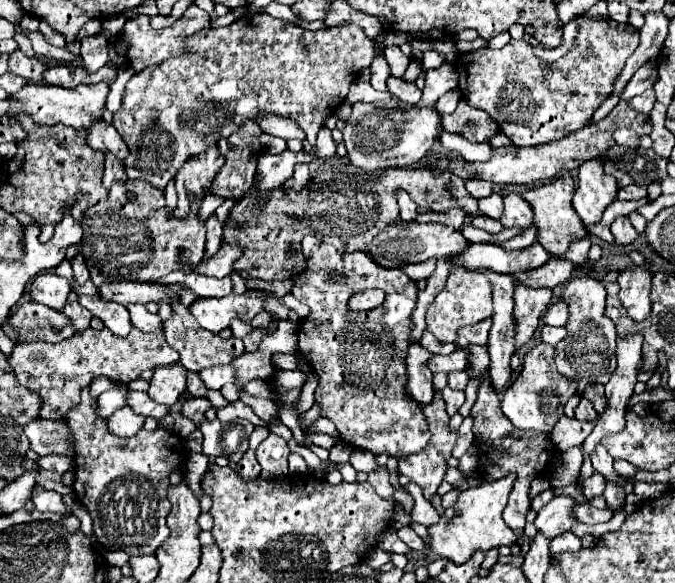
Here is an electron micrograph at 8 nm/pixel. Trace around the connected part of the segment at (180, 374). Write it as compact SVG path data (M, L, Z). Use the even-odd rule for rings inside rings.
M177 363L177 365L157 367L147 393L155 403L167 405L167 409L171 409L183 391L185 391L185 367Z

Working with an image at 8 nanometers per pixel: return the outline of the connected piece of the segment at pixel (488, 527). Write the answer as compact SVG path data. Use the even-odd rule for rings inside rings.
M513 475L497 479L497 481L489 481L483 483L479 487L471 487L467 491L461 491L455 505L449 507L443 515L441 521L437 525L427 527L429 531L429 543L427 547L439 555L445 557L453 563L465 563L477 549L481 551L489 551L493 547L501 547L501 545L511 545L517 541L513 529L509 529L509 525L503 525L503 509L507 505L507 497L511 493L513 487Z

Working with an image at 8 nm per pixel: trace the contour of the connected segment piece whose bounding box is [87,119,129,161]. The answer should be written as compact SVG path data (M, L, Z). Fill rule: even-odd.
M103 119L93 123L87 129L87 141L89 147L95 151L103 151L103 153L113 153L117 159L125 159L127 157L127 145L121 139L121 135L117 133L117 129L113 125L107 125Z

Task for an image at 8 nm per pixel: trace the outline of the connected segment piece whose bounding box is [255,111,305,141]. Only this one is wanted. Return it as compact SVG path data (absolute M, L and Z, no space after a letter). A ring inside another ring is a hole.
M259 111L257 117L255 117L255 123L263 129L263 133L277 135L277 137L283 137L283 139L301 139L301 141L305 141L303 129L289 117Z

